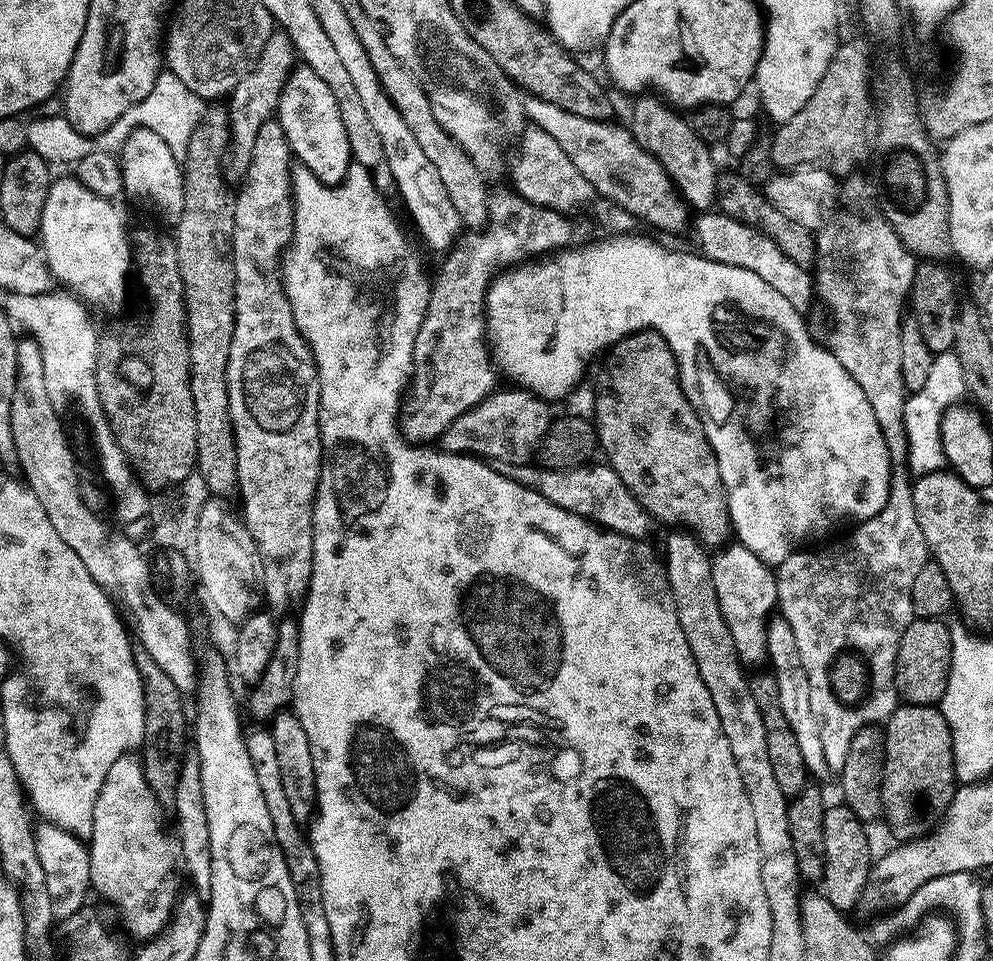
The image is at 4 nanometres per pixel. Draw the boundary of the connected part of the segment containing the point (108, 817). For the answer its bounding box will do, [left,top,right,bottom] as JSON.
[88,754,178,942]

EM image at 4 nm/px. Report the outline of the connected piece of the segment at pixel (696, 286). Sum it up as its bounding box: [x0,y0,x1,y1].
[482,234,892,566]

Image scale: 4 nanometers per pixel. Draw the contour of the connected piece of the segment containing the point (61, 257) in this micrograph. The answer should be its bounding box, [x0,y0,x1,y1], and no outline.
[38,174,130,308]

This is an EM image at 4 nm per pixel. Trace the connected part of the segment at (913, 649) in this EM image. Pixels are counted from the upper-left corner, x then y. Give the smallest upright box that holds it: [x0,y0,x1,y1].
[896,618,952,705]

